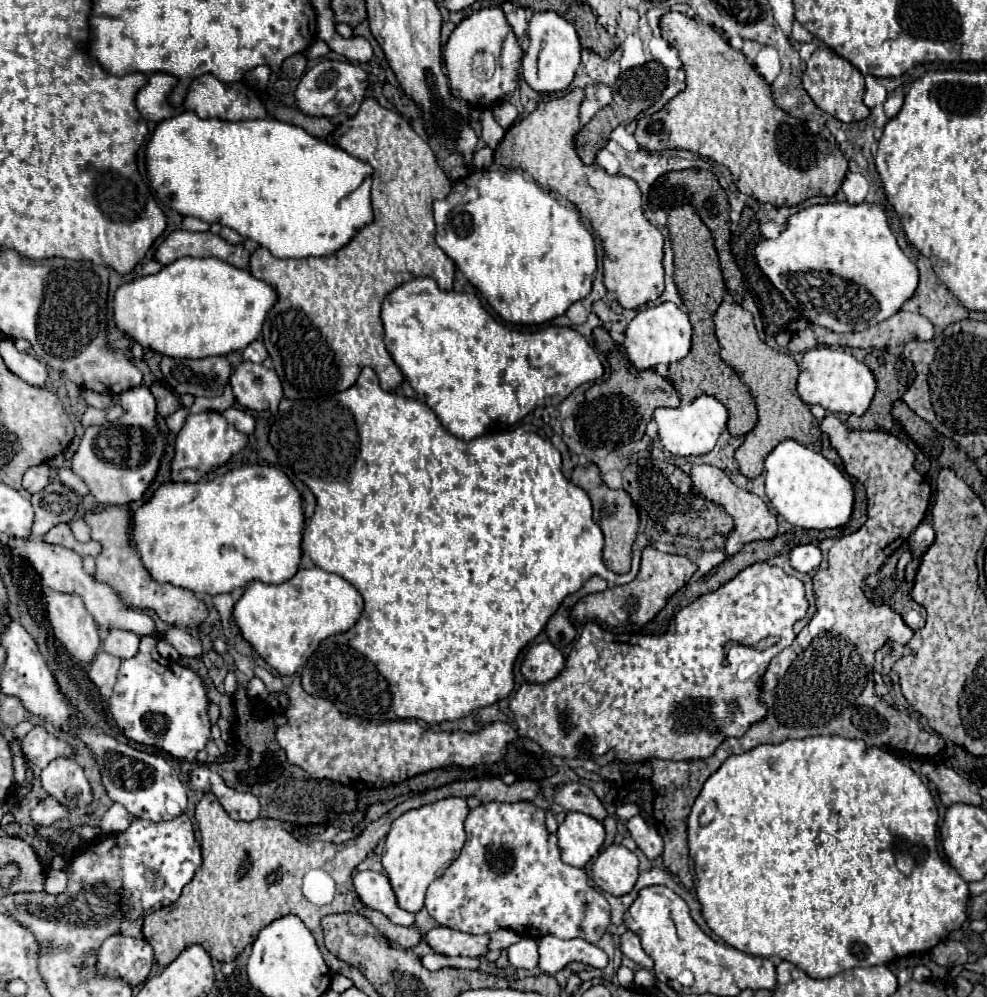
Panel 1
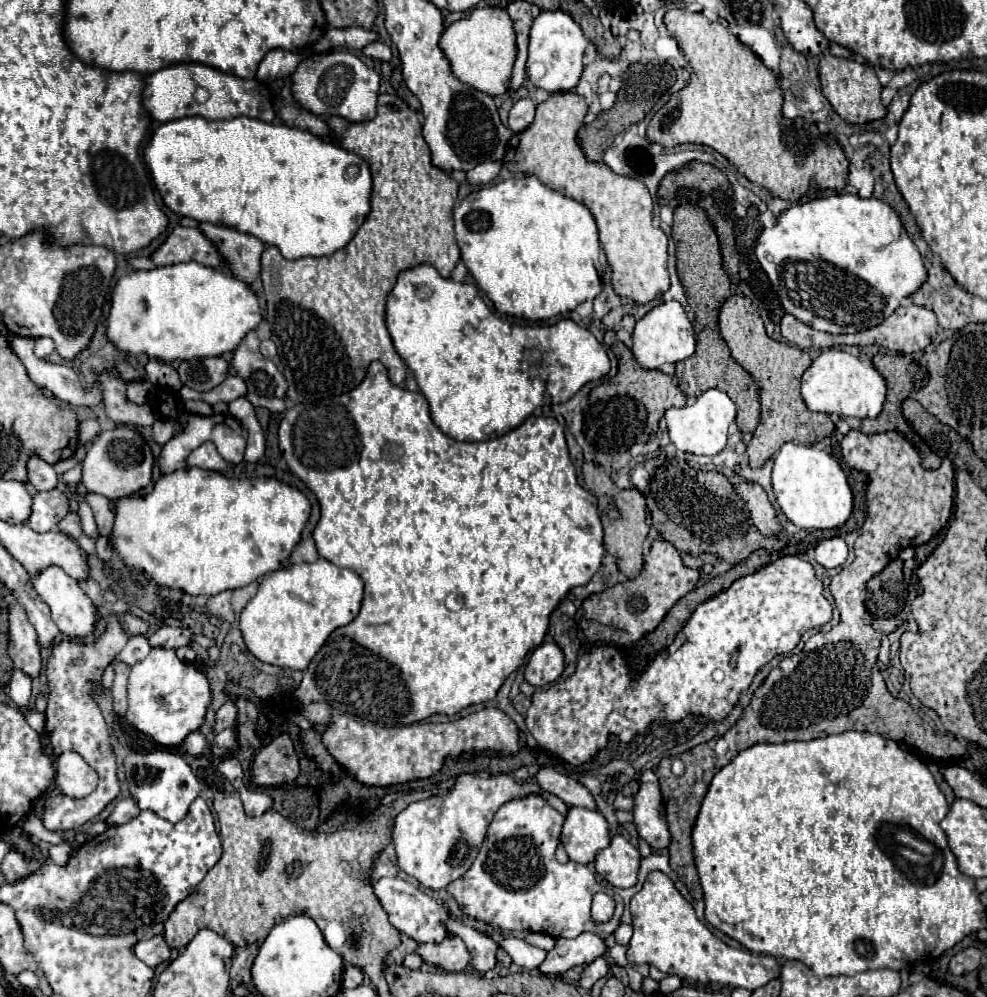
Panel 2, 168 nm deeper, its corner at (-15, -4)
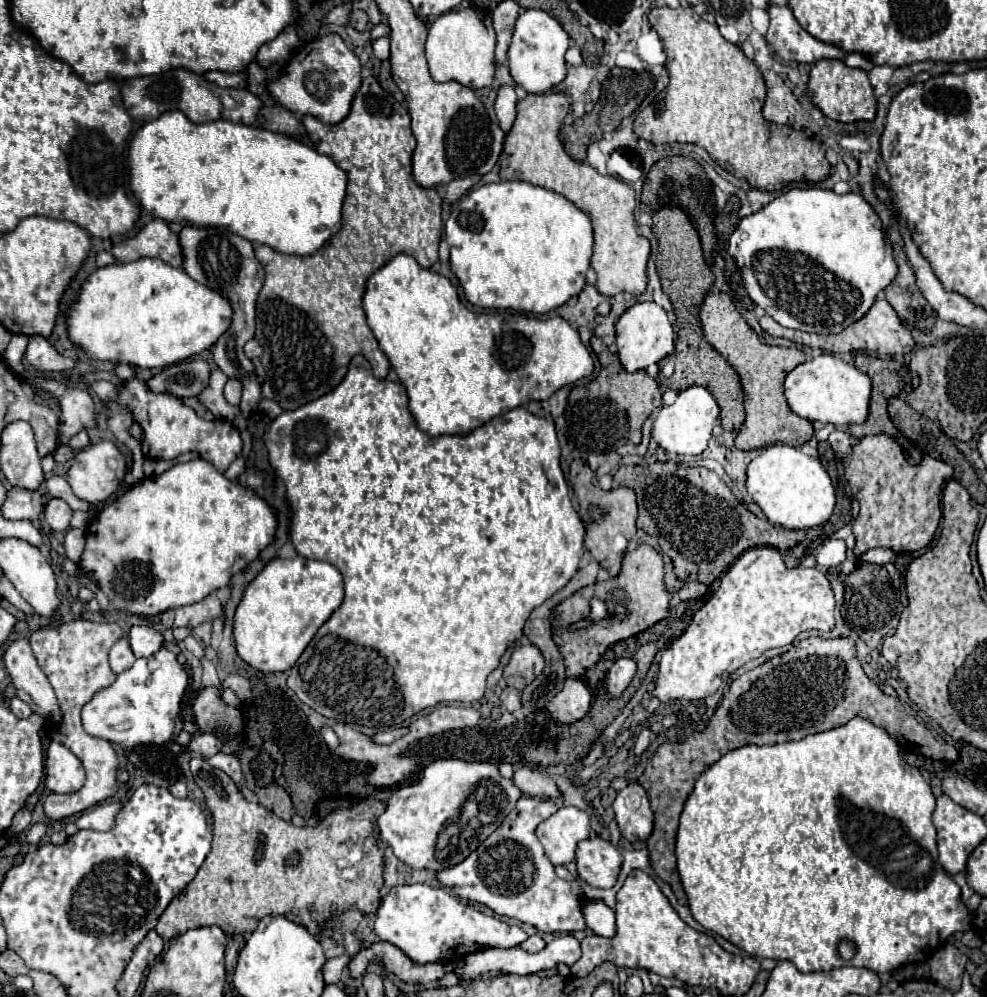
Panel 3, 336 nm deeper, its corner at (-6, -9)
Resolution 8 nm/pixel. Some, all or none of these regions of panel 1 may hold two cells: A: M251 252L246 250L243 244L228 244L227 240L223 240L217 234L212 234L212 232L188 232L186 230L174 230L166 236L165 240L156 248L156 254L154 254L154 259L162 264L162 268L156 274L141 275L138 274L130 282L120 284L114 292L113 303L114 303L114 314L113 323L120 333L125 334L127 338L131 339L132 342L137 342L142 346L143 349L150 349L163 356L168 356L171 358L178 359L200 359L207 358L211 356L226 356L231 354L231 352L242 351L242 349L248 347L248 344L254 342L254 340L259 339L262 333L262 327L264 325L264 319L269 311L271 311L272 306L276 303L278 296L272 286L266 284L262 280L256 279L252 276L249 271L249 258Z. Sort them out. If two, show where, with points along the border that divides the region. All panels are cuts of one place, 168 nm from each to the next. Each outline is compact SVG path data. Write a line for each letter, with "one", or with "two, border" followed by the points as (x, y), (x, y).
A: two, border (163, 267), (184, 255), (191, 255), (196, 257), (216, 257), (237, 267), (248, 269)

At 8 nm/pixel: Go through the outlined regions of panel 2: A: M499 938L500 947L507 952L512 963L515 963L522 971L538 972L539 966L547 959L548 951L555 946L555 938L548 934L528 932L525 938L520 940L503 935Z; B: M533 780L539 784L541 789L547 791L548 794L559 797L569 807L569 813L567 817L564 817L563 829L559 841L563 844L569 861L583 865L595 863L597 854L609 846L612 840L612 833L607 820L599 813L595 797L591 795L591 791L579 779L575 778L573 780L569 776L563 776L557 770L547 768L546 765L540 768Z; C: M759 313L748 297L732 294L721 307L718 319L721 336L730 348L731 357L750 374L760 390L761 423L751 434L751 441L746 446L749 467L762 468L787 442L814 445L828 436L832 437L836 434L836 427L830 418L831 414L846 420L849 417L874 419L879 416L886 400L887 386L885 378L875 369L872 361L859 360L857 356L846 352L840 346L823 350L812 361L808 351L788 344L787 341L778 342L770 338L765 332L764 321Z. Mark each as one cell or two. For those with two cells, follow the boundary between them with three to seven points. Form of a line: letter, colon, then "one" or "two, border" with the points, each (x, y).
A: two, border (523, 939), (535, 945), (547, 951)
B: two, border (569, 808), (581, 806), (597, 811)
C: two, border (812, 361), (801, 376), (800, 396), (810, 409), (826, 413), (829, 416)

